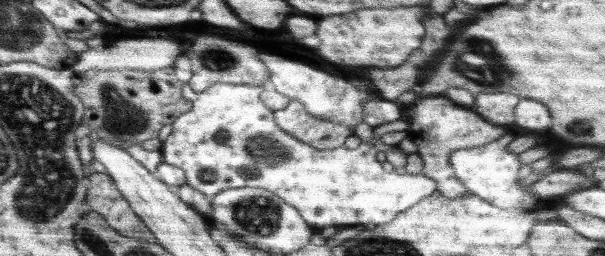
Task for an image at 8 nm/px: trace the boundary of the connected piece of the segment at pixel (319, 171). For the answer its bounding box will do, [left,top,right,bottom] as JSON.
[161,83,436,226]

